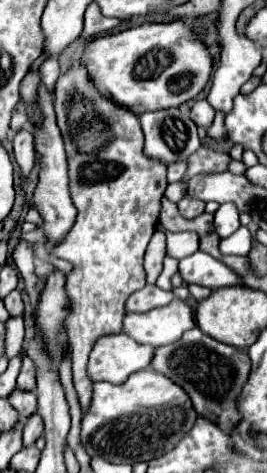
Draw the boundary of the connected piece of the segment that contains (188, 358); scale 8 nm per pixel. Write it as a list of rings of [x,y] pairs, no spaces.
[[[194,327],[186,331],[176,343],[156,347],[150,367],[180,385],[192,399],[198,415],[216,421],[222,429],[232,429],[236,425],[240,417],[236,411],[236,397],[240,395],[240,389],[250,373],[248,353],[214,341],[210,335]]]

